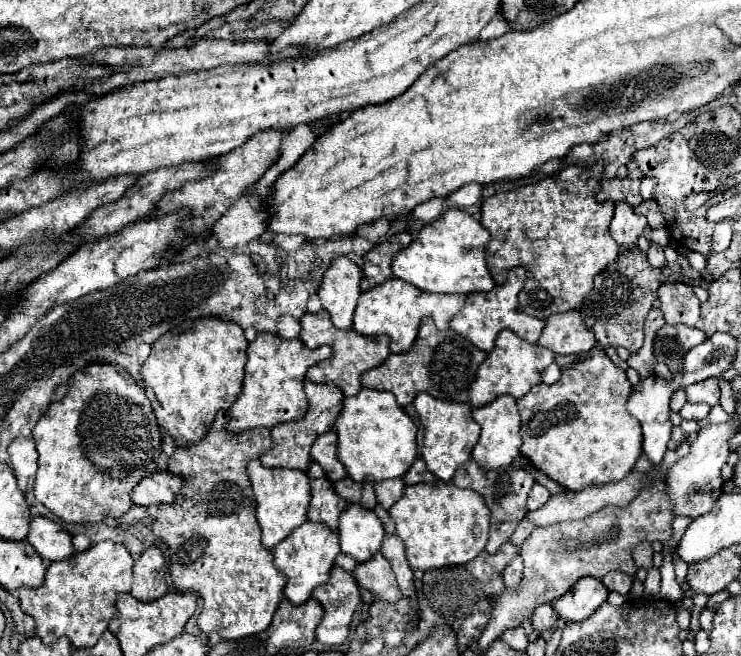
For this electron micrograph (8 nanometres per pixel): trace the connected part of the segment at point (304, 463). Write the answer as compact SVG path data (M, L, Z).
M304 382L304 392L308 396L308 412L302 420L298 422L284 422L272 428L272 448L260 458L260 462L268 468L296 468L296 470L308 470L310 466L310 448L314 440L334 428L336 416L340 412L342 404L342 390L336 384L314 384L314 382Z

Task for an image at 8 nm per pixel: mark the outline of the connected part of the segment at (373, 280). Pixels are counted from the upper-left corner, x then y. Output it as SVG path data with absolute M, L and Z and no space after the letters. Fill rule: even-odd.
M400 232L396 236L392 236L390 240L374 246L366 256L366 264L364 264L364 280L362 280L362 290L370 290L378 284L384 284L386 280L390 280L392 274L392 260L394 256L406 248L412 242L412 236L406 232Z

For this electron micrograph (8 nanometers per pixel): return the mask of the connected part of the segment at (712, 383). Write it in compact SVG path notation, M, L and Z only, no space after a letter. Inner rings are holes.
M708 378L696 384L690 384L686 388L686 398L688 402L704 402L708 406L716 406L720 398L720 388L718 388L718 378Z

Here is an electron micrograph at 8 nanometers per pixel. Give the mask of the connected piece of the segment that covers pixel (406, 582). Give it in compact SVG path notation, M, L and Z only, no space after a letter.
M386 534L382 540L380 552L392 564L392 570L398 578L398 586L402 588L404 596L412 598L412 602L414 602L416 600L416 596L414 596L414 574L412 574L412 568L408 566L408 560L404 556L402 540L398 540L396 534Z

